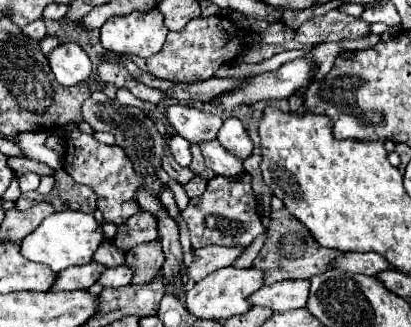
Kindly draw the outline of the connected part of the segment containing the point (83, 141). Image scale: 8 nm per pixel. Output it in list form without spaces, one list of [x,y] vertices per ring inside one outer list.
[[[73,124],[71,134],[67,136],[67,144],[69,144],[69,154],[65,156],[65,170],[71,174],[71,178],[77,184],[87,184],[89,188],[95,190],[97,198],[97,208],[103,212],[103,218],[107,222],[113,222],[115,226],[123,224],[129,216],[139,212],[139,206],[133,198],[135,190],[139,190],[139,186],[147,186],[149,190],[159,192],[161,190],[161,182],[143,182],[143,178],[139,178],[139,174],[133,172],[133,164],[129,162],[129,158],[125,156],[125,152],[119,146],[107,146],[107,144],[99,144],[93,136],[89,134],[81,134],[77,130],[77,126]]]

